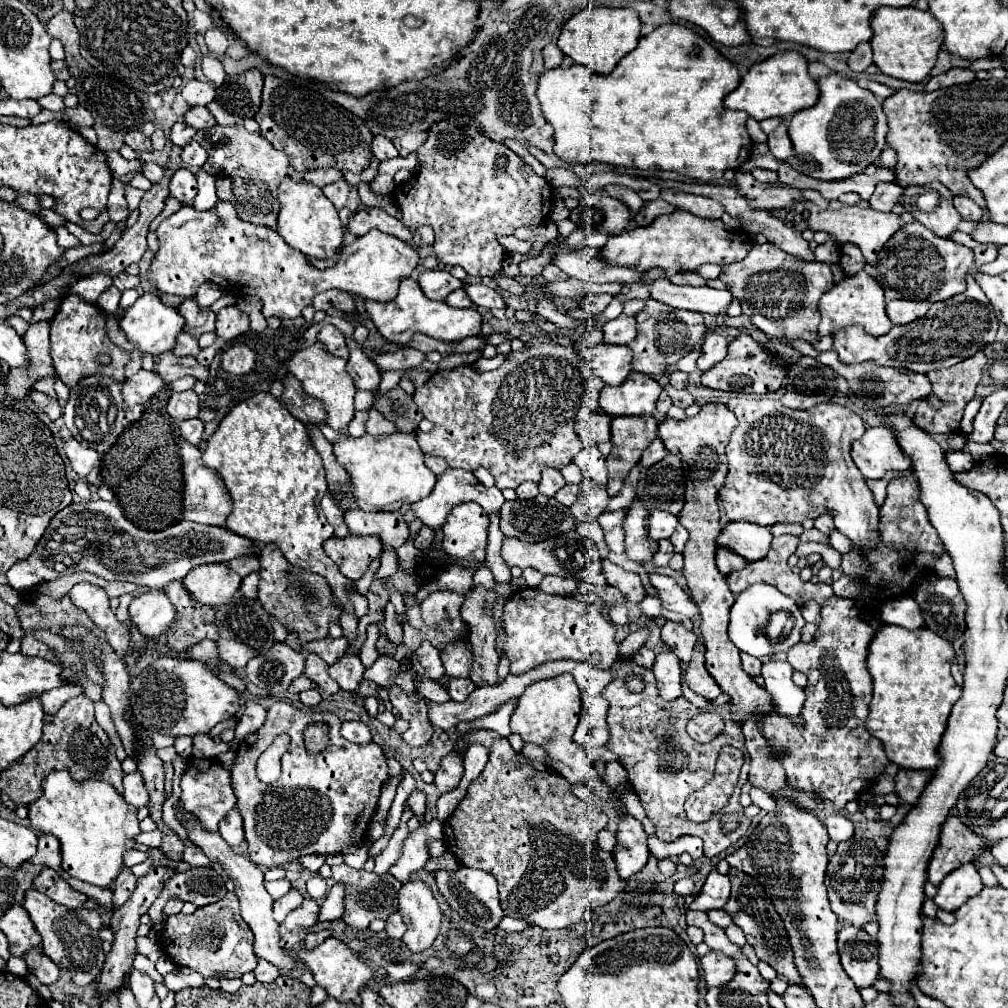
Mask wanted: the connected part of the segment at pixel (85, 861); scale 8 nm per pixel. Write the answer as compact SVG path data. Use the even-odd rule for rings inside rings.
M52 771L42 781L42 795L28 805L28 819L34 831L52 833L60 839L62 845L62 867L66 873L80 881L88 881L98 887L110 887L120 873L122 855L134 847L134 837L140 833L136 809L132 809L122 795L106 781L76 781L72 779L70 771Z

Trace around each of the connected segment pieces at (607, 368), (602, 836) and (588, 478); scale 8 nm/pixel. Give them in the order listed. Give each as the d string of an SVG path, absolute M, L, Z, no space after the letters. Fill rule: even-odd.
M598 343L594 347L584 347L580 351L586 363L592 365L596 375L606 385L618 385L626 375L632 373L632 351L626 345L614 347L610 343Z
M602 829L602 831L598 833L598 845L600 845L602 851L612 851L612 849L614 849L614 843L616 843L614 833L610 833L608 829Z
M584 447L576 457L574 463L580 467L584 481L580 483L582 493L592 493L596 487L606 483L606 461L598 447Z

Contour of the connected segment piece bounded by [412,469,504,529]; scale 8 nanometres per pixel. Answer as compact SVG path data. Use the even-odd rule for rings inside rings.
M448 469L444 471L442 475L438 475L438 481L436 481L436 487L432 489L432 493L424 499L420 499L418 503L412 505L412 511L416 513L418 519L422 519L424 525L432 527L432 529L438 529L440 525L444 525L450 509L458 503L468 503L468 501L476 501L488 515L492 513L498 513L502 503L504 503L504 497L500 493L500 489L492 487L492 489L486 489L470 471L464 471L464 469Z

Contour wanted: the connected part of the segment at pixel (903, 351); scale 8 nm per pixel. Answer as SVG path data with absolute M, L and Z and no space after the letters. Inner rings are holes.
M966 279L968 289L946 303L934 303L926 317L916 319L910 325L894 325L886 335L868 335L860 325L850 325L832 333L834 351L844 365L874 361L880 367L904 367L916 373L928 373L942 367L952 367L962 359L968 359L976 351L996 341L998 319L994 309L976 285L974 279Z

